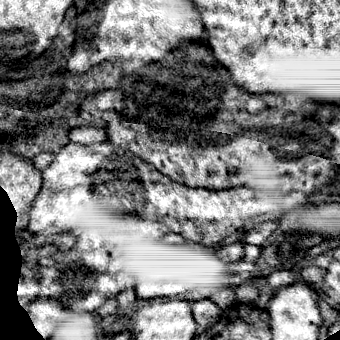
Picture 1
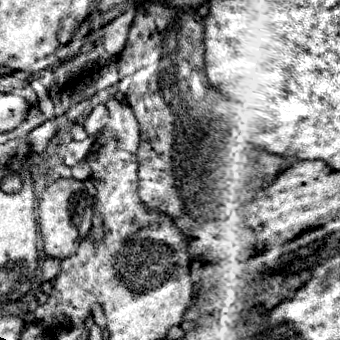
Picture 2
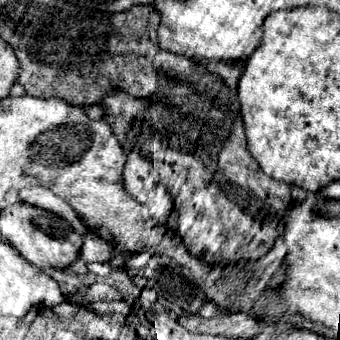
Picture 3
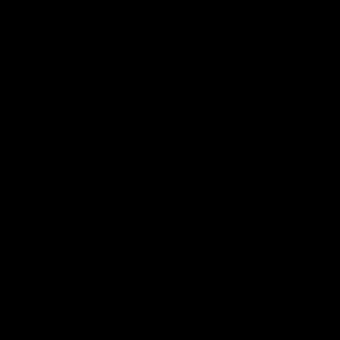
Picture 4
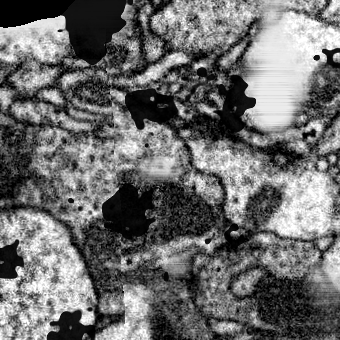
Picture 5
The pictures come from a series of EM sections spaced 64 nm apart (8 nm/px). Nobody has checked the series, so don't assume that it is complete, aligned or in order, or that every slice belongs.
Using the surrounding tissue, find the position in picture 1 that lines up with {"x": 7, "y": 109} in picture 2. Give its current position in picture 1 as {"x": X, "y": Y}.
{"x": 296, "y": 316}

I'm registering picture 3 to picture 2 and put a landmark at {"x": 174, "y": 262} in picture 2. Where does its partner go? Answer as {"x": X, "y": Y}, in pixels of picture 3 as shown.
{"x": 76, "y": 126}

